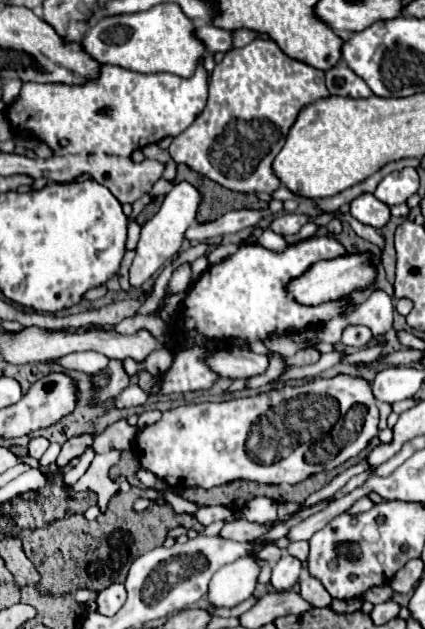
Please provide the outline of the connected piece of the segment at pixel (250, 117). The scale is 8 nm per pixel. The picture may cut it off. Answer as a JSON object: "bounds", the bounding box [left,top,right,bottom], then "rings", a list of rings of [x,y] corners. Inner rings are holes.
{"bounds":[170,39,330,193],"rings":[[[254,39],[246,47],[232,49],[224,53],[222,61],[216,63],[210,77],[210,97],[202,115],[178,137],[174,137],[170,145],[170,157],[176,163],[186,163],[200,175],[210,177],[226,189],[242,191],[242,193],[272,193],[280,187],[278,179],[270,171],[270,163],[274,155],[282,149],[286,141],[286,131],[292,127],[298,111],[306,107],[306,103],[314,103],[322,97],[330,95],[324,85],[324,71],[314,69],[306,63],[290,59],[274,41]]]}

